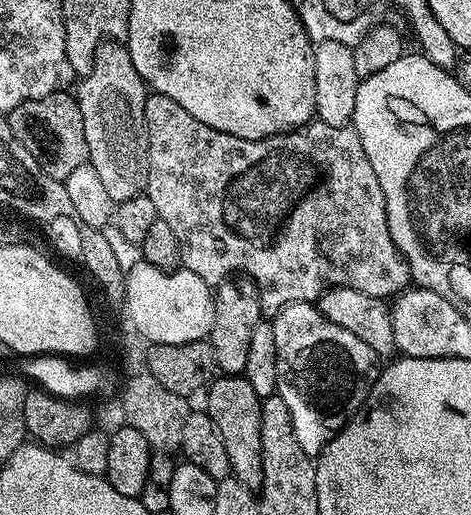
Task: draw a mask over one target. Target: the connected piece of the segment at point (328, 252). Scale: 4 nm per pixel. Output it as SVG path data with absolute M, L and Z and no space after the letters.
M156 92L147 96L144 119L148 135L148 179L145 192L150 195L157 194L158 185L183 185L186 188L182 197L190 202L187 205L178 205L175 209L163 204L158 210L158 220L177 226L176 239L182 244L182 265L188 271L200 275L200 279L209 281L211 286L217 287L221 281L237 273L251 277L258 288L263 310L270 315L292 303L317 302L326 290L336 287L352 287L356 291L364 291L364 295L369 297L383 299L393 298L411 288L410 267L390 234L384 191L380 191L380 179L376 179L376 171L372 171L372 163L368 163L368 155L364 155L364 143L360 143L360 135L350 125L328 127L328 123L315 119L309 125L293 129L290 133L278 133L275 137L264 139L240 139L236 135L216 131L216 127L208 127L208 123L200 123L200 119L196 119L196 115L188 115L188 111L180 107L180 103L168 99L168 95Z

